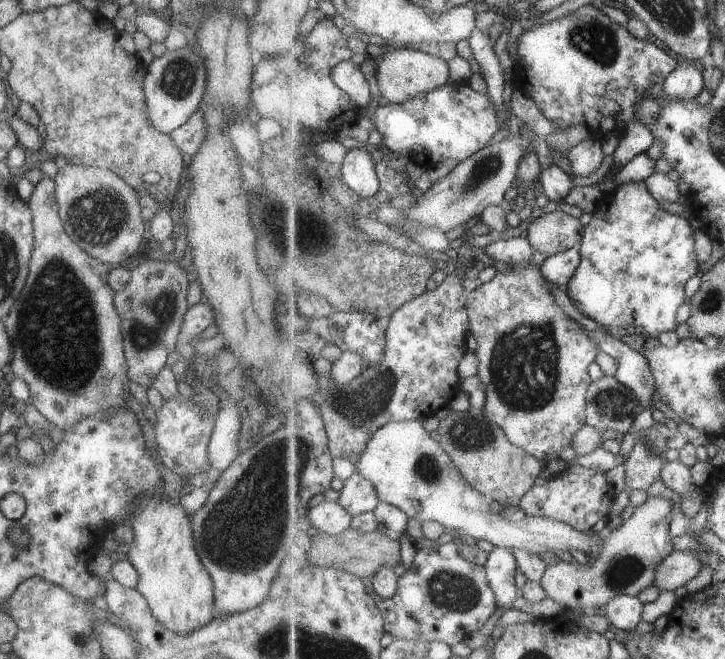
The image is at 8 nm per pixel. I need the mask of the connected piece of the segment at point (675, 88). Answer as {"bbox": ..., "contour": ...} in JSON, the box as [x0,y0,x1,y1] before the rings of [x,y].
{"bbox":[660,61,707,103],"contour":[[[688,61],[680,64],[664,81],[662,96],[666,98],[660,98],[661,103],[664,103],[667,98],[691,101],[698,98],[704,92],[704,88],[707,88],[705,73],[700,72],[692,62]]]}

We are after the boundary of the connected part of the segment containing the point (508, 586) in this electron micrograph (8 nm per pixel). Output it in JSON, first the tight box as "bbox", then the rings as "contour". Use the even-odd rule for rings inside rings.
{"bbox":[483,545,522,612],"contour":[[[494,545],[488,556],[488,562],[483,565],[488,570],[488,576],[495,588],[500,606],[505,608],[505,612],[516,608],[515,604],[518,597],[522,596],[522,591],[516,584],[520,565],[515,552],[508,547]]]}

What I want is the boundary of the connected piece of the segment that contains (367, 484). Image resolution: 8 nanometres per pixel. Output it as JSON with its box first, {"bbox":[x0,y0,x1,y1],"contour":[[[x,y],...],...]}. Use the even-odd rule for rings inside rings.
{"bbox":[338,470,382,517],"contour":[[[358,470],[346,480],[338,501],[355,517],[375,511],[382,502],[376,485]]]}

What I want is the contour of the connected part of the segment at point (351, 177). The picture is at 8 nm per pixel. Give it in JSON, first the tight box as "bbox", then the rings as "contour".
{"bbox":[342,149,381,198],"contour":[[[356,149],[350,151],[342,166],[345,181],[362,198],[374,196],[381,189],[381,180],[377,172],[378,156],[377,152]]]}

